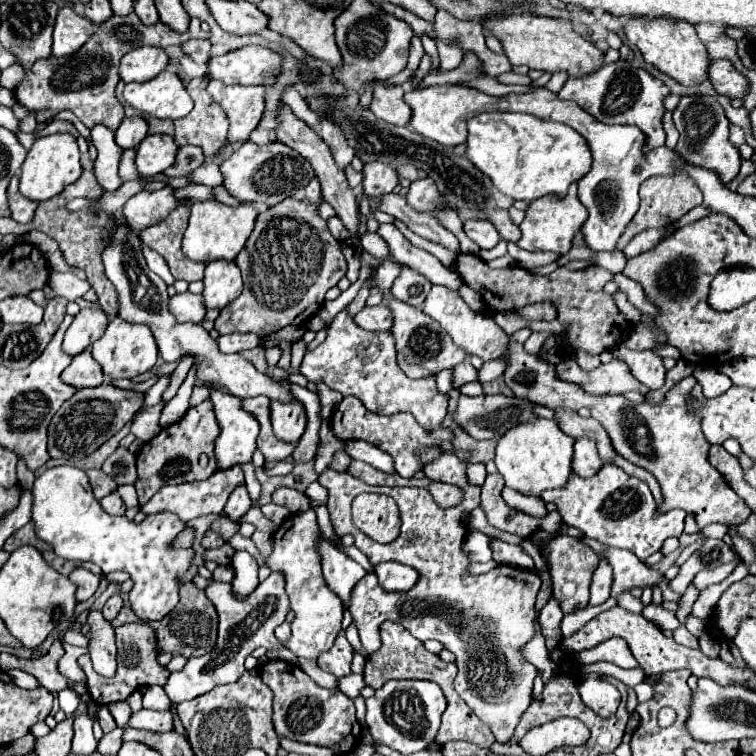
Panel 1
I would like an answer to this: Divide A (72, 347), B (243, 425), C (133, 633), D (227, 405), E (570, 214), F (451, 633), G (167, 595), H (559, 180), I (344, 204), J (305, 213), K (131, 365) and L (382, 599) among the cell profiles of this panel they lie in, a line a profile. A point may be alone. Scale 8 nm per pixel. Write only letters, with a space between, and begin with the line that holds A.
A
B D
C
E
F L
G
H
I
J
K

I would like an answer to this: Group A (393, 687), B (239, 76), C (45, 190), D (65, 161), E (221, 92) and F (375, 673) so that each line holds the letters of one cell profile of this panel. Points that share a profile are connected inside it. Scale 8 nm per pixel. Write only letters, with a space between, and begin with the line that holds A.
A
B
C D
E
F

